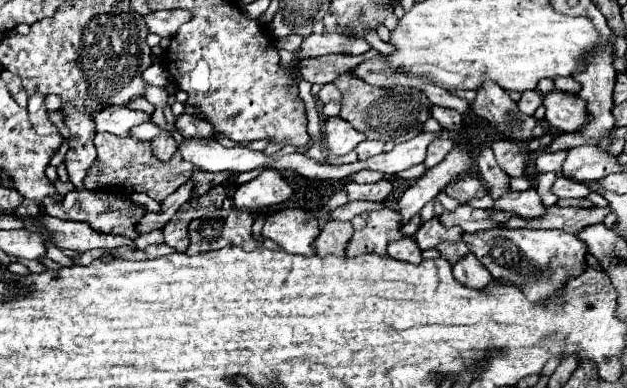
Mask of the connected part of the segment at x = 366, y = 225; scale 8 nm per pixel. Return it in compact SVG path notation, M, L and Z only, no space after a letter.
M381 208L373 212L357 214L353 220L353 238L345 248L345 256L363 254L363 250L387 254L387 244L401 238L401 216L395 210Z

